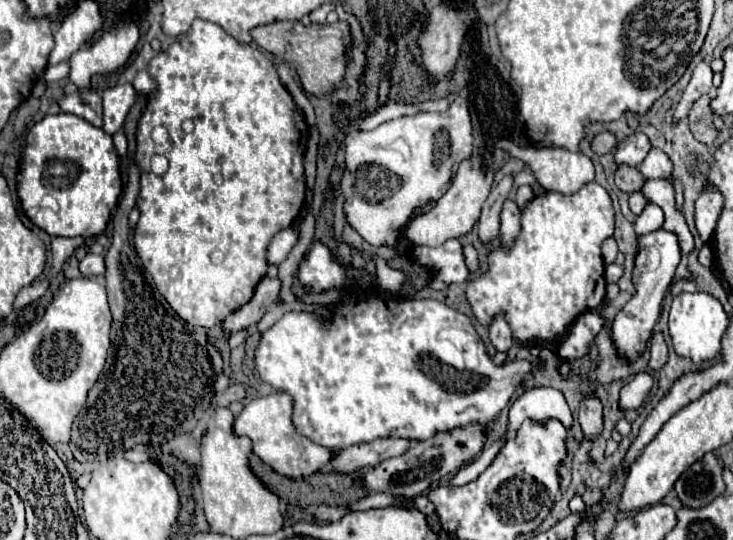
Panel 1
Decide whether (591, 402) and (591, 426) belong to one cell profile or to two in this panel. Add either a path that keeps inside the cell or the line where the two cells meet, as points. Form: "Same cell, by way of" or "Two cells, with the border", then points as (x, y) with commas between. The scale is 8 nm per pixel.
Same cell, by way of (596, 415)

